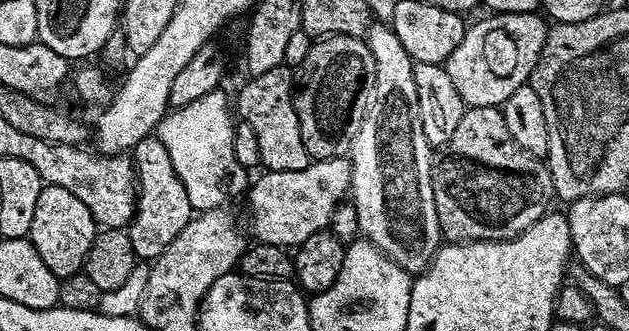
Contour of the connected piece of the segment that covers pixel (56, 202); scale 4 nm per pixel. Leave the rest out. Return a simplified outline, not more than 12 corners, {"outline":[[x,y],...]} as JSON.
{"outline":[[45,185],[27,238],[62,280],[84,268],[99,224]]}

